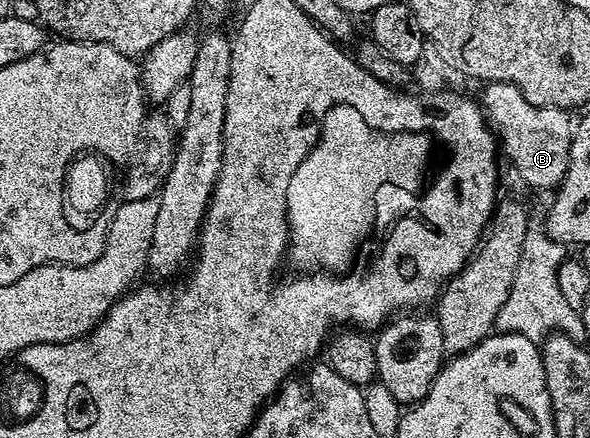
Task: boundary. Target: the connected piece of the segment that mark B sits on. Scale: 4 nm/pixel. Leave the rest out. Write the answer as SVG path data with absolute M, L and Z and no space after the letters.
M489 83L482 88L481 106L484 116L493 128L498 146L507 154L515 171L531 187L550 192L558 188L567 172L567 157L571 154L573 119L562 107L538 107L508 83Z

